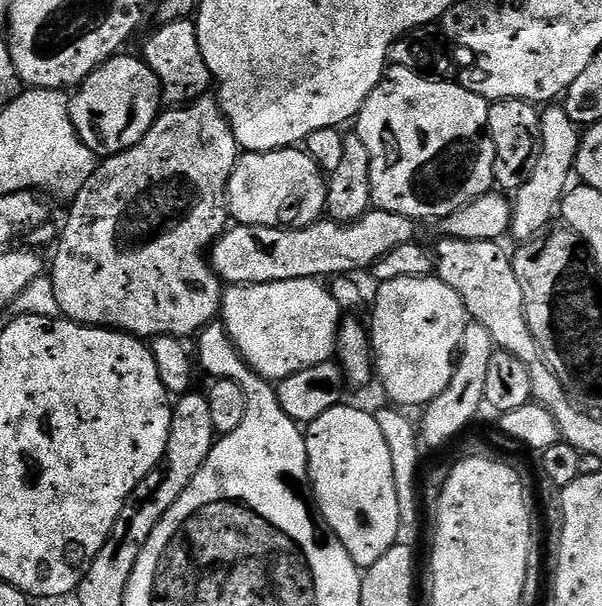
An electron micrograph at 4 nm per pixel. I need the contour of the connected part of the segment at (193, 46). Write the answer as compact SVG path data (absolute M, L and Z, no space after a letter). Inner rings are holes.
M177 20L164 22L147 38L141 57L148 68L157 76L159 87L163 90L163 100L168 107L185 106L204 97L212 89L213 79L205 56L201 56L201 44L197 40L197 28L194 21Z

